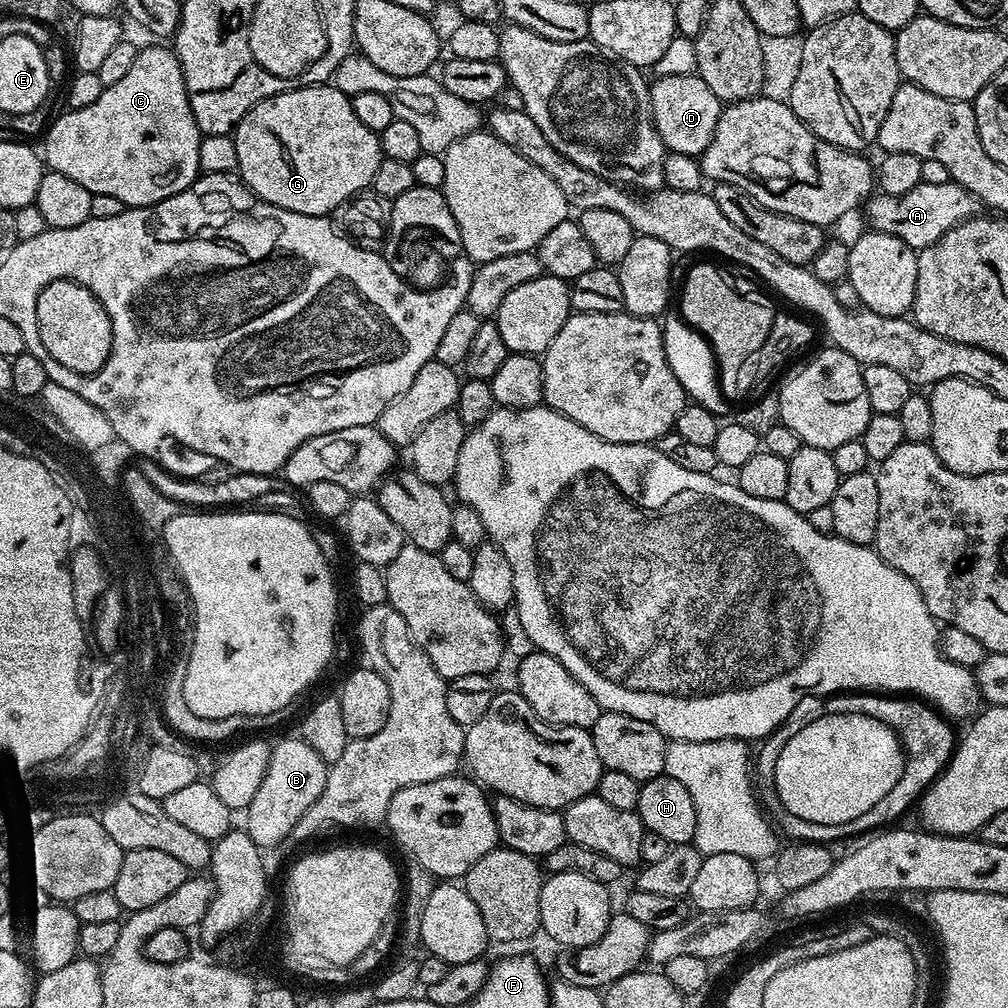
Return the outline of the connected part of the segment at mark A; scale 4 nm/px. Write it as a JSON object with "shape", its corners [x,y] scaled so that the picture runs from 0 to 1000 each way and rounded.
{"shape":[[[943,181],[935,185],[913,182],[902,191],[891,195],[866,193],[860,199],[860,206],[860,225],[864,229],[887,232],[887,236],[895,236],[895,240],[912,248],[931,240],[931,236],[935,236],[935,232],[938,232],[948,222],[953,222],[956,218],[969,213],[970,199],[954,185]]]}

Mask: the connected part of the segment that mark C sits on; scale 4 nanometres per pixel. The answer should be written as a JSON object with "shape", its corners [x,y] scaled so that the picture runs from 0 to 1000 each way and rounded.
{"shape":[[[140,47],[133,58],[133,65],[129,65],[129,70],[113,81],[113,85],[104,87],[101,93],[97,93],[97,101],[89,101],[89,105],[74,109],[63,109],[63,112],[53,121],[48,127],[48,132],[44,135],[44,147],[42,146],[42,159],[51,170],[58,173],[65,173],[65,177],[73,177],[77,185],[85,185],[92,194],[97,192],[109,192],[109,196],[117,196],[117,200],[129,206],[144,206],[150,202],[161,200],[178,190],[184,190],[189,187],[190,182],[199,174],[198,162],[196,161],[196,145],[200,136],[196,129],[196,121],[192,121],[192,113],[188,109],[188,97],[185,89],[183,80],[183,70],[179,67],[179,63],[174,51],[167,48],[142,48]]]}

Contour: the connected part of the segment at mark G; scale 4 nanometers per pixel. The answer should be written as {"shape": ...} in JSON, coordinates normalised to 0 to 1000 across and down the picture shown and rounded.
{"shape":[[[328,82],[309,87],[287,86],[286,90],[256,101],[236,121],[232,132],[236,149],[236,175],[254,197],[296,212],[325,214],[339,200],[362,189],[375,169],[379,152],[377,136],[351,113],[348,98]]]}

